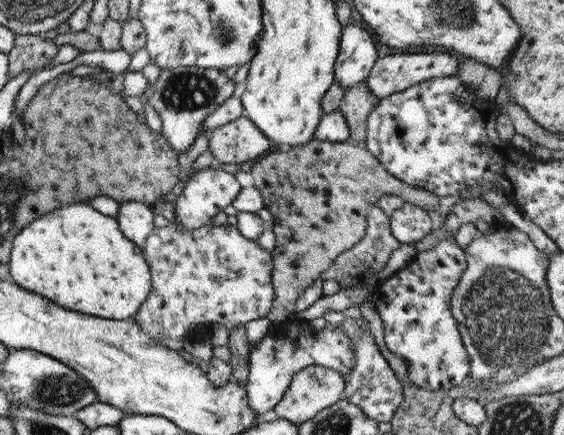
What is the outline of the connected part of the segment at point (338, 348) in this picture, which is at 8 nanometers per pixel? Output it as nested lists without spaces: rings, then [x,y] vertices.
[[[304,321],[291,323],[275,323],[270,331],[258,341],[254,347],[248,349],[248,376],[245,384],[245,395],[247,407],[256,415],[262,415],[272,410],[282,398],[291,381],[299,369],[310,365],[320,365],[335,369],[345,380],[354,361],[354,353],[350,349],[349,337],[342,331],[341,327],[330,327],[326,322],[320,331],[314,331],[312,326],[306,325]]]

